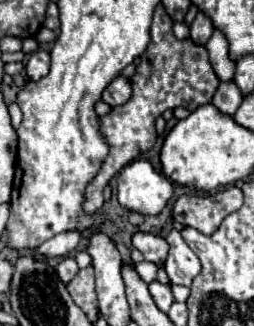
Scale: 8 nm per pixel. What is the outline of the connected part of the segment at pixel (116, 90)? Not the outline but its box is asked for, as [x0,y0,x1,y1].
[102,77,132,107]

